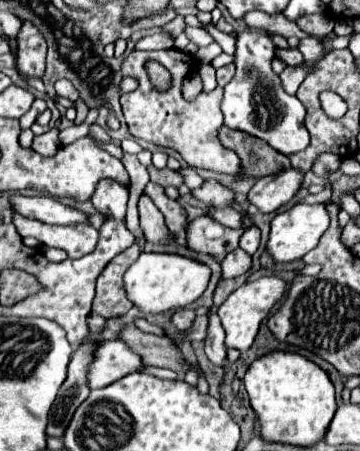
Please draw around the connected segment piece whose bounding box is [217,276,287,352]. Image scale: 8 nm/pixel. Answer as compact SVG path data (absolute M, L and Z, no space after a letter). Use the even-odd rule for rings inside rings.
M269 276L269 278L259 278L255 282L245 282L243 286L239 286L237 290L233 290L227 300L219 306L217 314L221 318L221 324L227 332L227 338L225 338L225 344L227 348L235 348L239 352L245 352L249 350L249 346L253 344L255 336L257 336L257 330L261 326L261 322L269 316L273 304L285 294L287 286L283 280L275 278L275 276Z

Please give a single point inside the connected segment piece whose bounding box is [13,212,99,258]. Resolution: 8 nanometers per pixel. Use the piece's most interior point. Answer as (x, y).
(77, 241)

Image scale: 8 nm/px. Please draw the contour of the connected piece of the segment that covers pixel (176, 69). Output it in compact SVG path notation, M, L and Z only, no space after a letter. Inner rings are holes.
M177 48L157 50L157 52L133 50L121 64L123 78L135 78L139 82L137 90L121 96L121 106L125 112L125 122L129 126L129 132L133 138L139 138L139 140L163 146L163 148L175 148L185 158L185 162L193 168L239 174L241 172L239 156L235 156L235 152L231 152L229 148L223 148L223 144L219 144L217 140L217 130L223 124L223 114L219 112L223 90L217 88L213 92L203 92L193 102L187 102L181 94L183 80L193 72L193 68L195 68L193 56ZM147 60L161 62L173 74L173 88L169 88L167 92L157 92L151 86L147 72L145 72Z

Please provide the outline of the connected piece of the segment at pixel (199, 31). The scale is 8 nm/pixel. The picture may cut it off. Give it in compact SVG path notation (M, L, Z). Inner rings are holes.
M185 26L185 32L187 32L189 40L195 42L197 46L209 46L211 42L215 42L213 36L211 36L207 30L203 30L203 28L191 28L191 26Z

